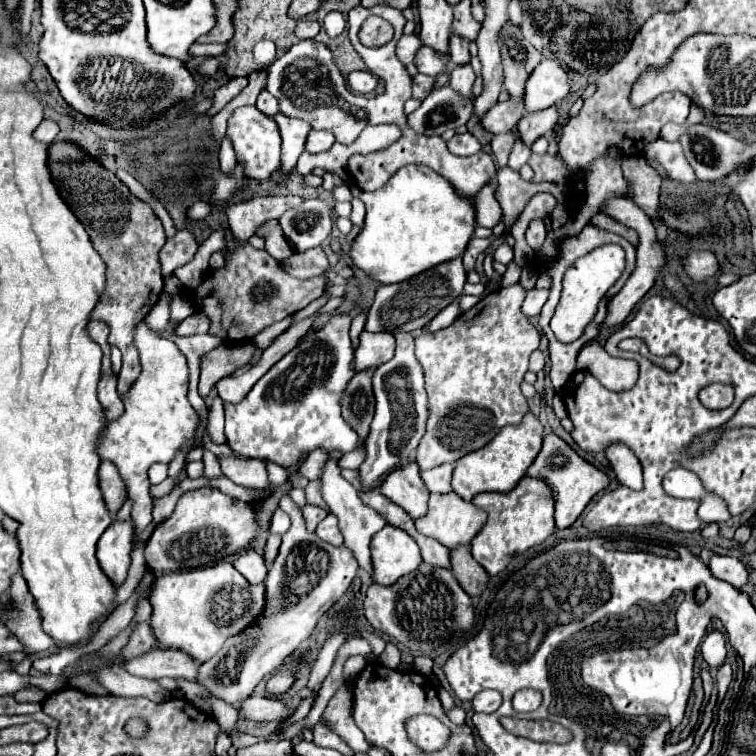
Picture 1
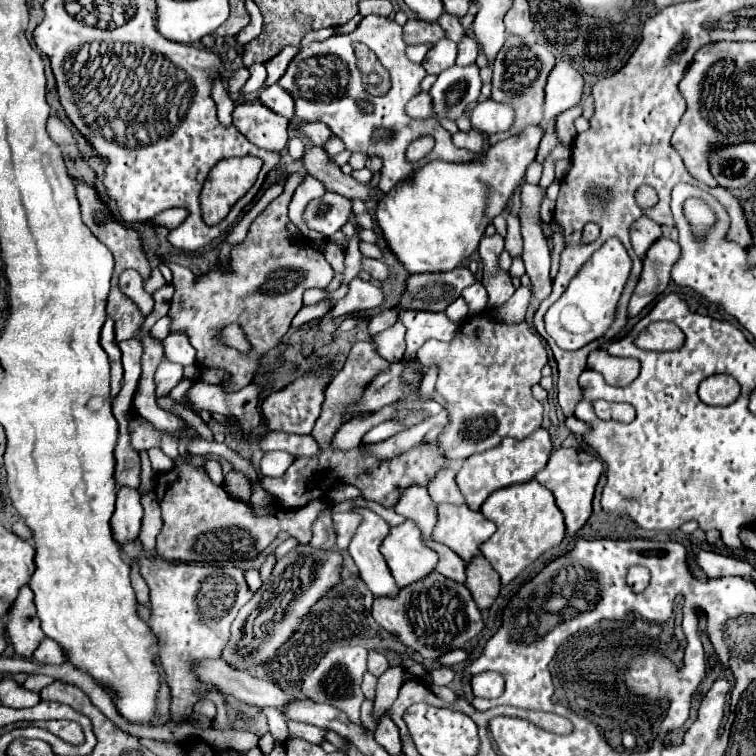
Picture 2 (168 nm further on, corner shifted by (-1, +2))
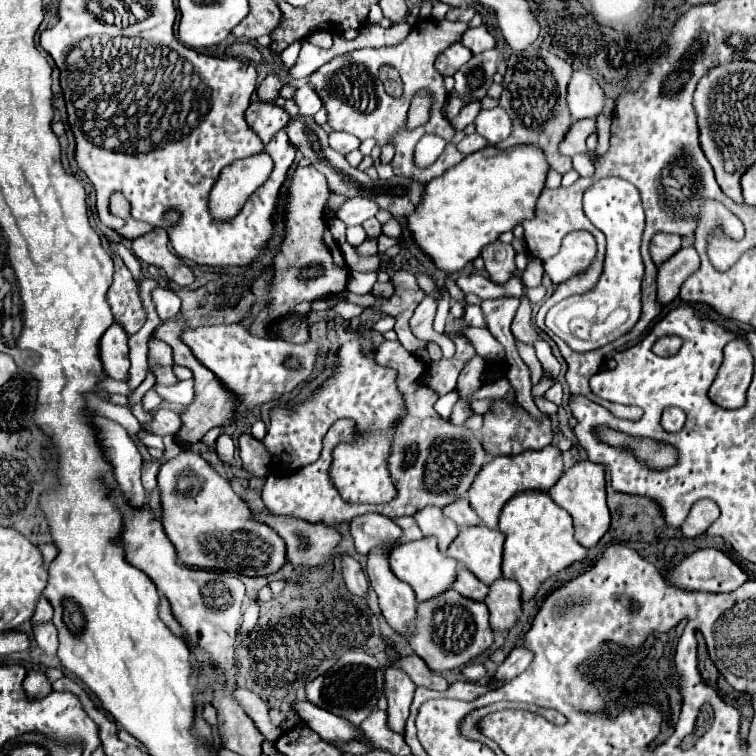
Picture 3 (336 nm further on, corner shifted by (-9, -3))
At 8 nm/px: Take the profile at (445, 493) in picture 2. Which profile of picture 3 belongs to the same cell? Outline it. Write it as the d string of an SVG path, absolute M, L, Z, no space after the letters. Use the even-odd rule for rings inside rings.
M465 499L453 501L453 503L445 505L441 511L443 511L445 517L453 519L459 527L469 527L469 525L477 525L477 523L481 523L481 519L477 517L477 513L471 509L469 501L465 501Z

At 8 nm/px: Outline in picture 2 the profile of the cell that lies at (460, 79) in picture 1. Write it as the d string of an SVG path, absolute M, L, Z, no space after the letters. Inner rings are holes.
M465 36L459 44L459 54L457 54L457 64L459 66L467 66L467 64L473 64L477 54L479 54L479 44L475 42L475 38L471 36Z

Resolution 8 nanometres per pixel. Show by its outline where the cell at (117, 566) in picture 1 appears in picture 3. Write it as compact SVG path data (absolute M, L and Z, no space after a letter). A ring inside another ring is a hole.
M95 415L95 425L101 427L99 437L103 437L103 449L107 449L107 457L111 457L111 463L115 465L115 477L127 505L135 509L145 507L147 493L139 477L141 453L137 445L131 441L131 437L121 425L105 417Z

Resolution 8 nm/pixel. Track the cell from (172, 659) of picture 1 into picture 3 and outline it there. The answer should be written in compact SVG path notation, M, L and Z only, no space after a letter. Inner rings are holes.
M295 701L291 703L291 709L301 717L305 725L309 725L325 741L353 741L359 733L359 729L349 721L343 721L343 717L319 709L309 701Z

